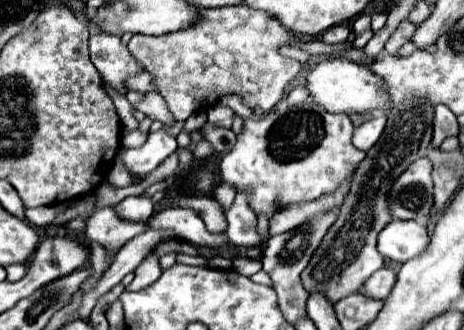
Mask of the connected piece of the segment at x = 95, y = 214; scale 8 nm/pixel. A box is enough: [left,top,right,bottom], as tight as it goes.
[57,197,145,257]

